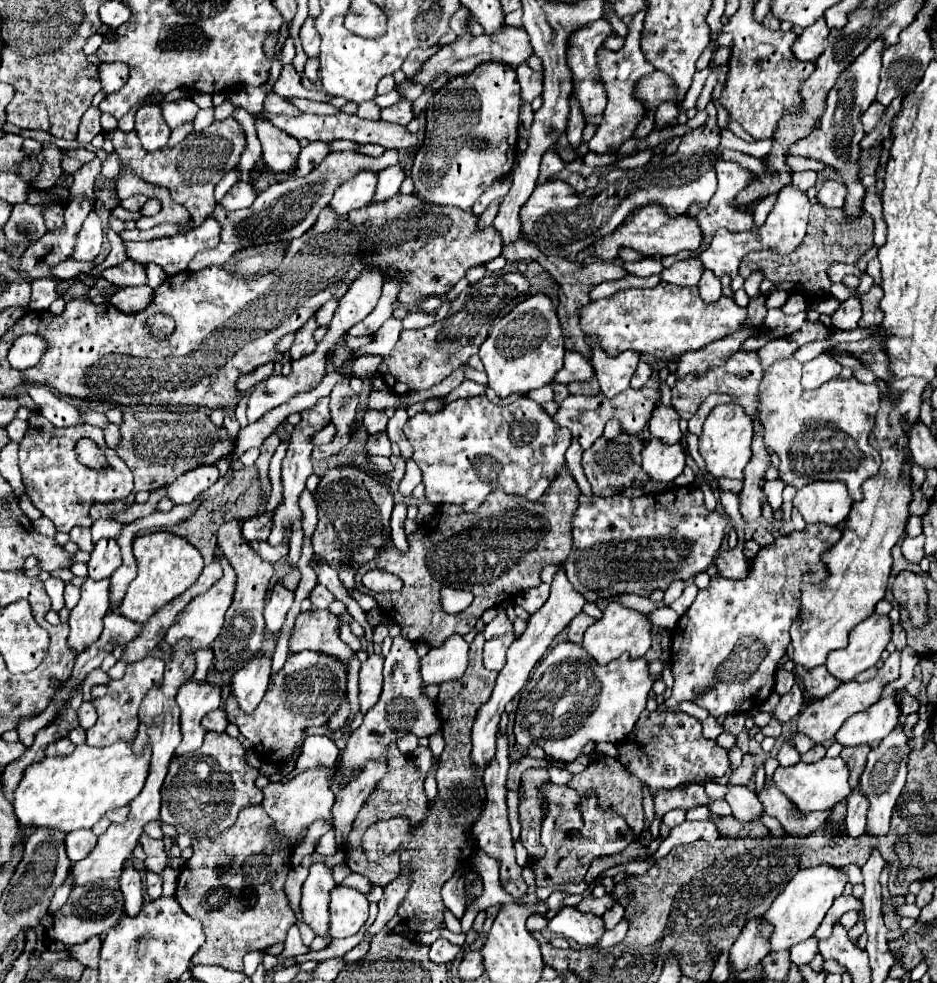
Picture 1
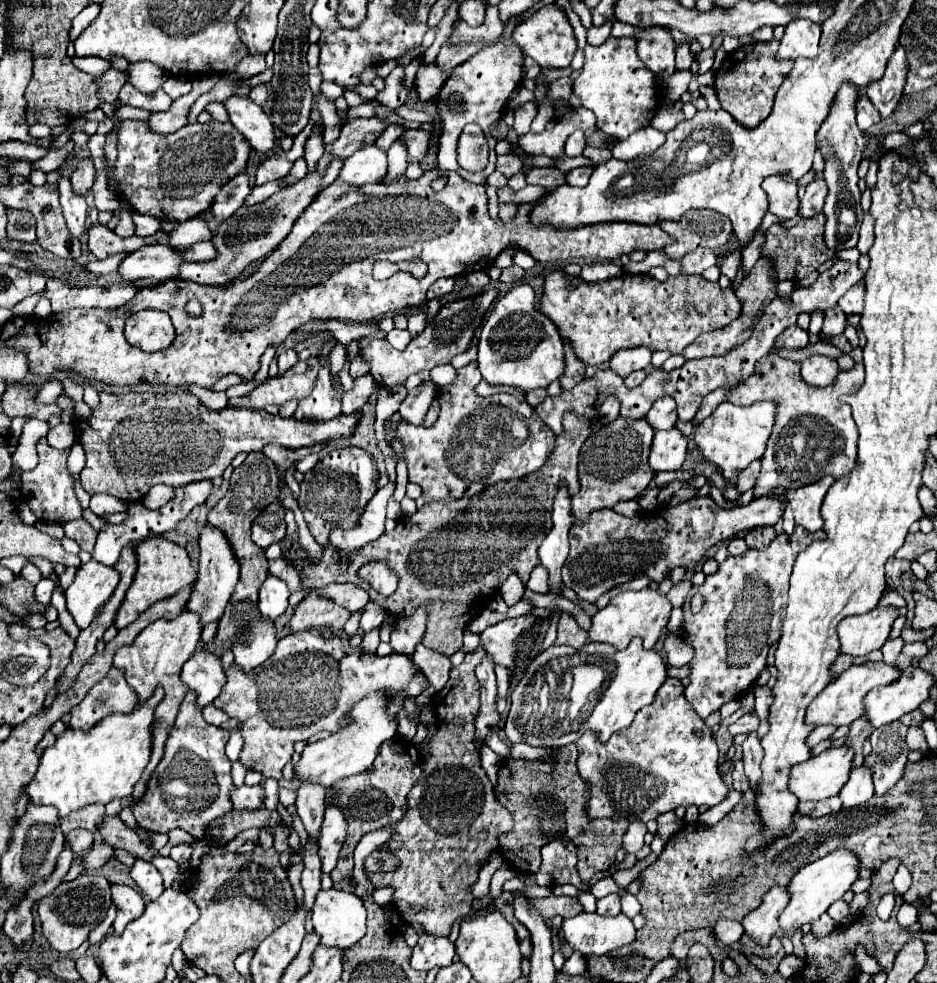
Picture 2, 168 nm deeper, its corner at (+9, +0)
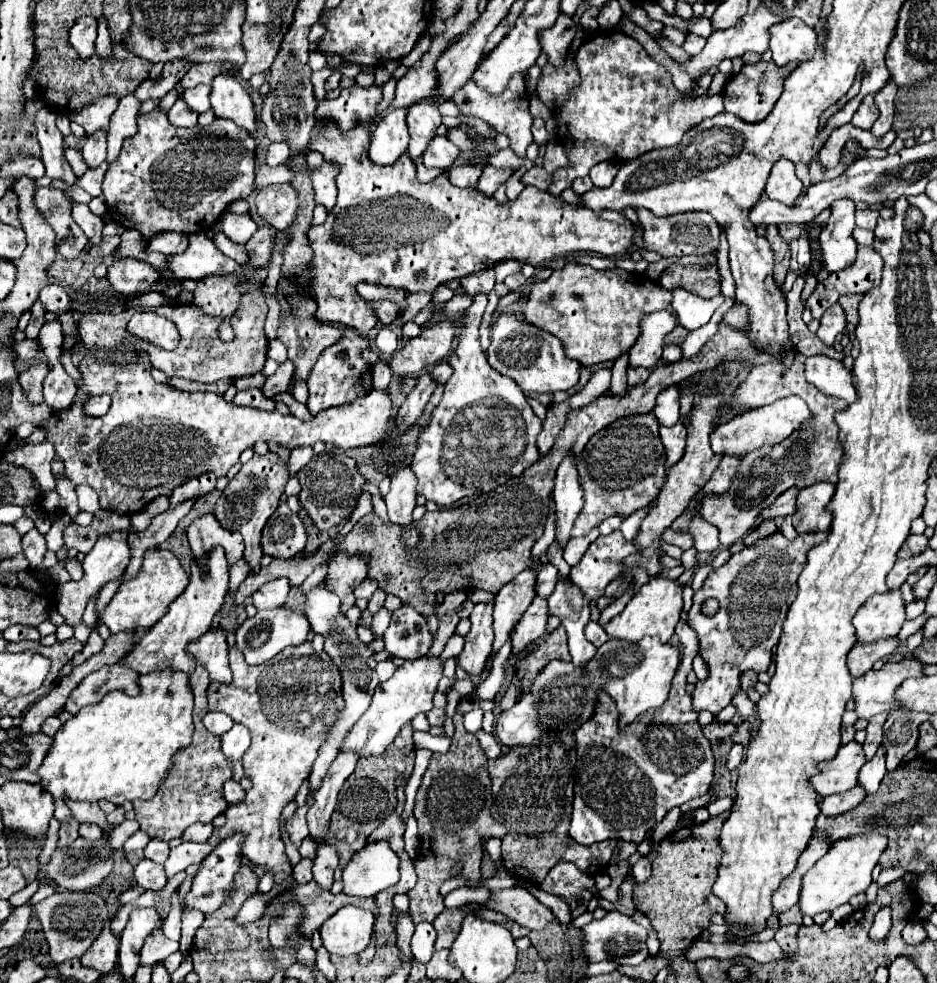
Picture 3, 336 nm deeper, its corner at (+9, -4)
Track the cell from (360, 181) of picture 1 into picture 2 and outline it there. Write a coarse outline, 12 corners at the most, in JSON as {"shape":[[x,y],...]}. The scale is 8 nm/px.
{"shape":[[374,144],[360,148],[338,174],[350,186],[380,182],[386,152]]}

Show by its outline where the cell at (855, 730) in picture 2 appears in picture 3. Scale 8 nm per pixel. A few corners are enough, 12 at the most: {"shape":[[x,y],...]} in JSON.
{"shape":[[886,712],[870,718],[864,752],[868,760],[876,754],[884,726]]}

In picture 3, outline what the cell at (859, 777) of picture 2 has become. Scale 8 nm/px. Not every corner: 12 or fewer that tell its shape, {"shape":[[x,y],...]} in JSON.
{"shape":[[880,746],[862,770],[858,784],[874,794],[886,774],[886,750]]}

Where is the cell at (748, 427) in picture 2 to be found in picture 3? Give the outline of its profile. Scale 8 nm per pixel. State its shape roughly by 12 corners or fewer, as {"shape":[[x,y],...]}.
{"shape":[[798,396],[722,422],[716,454],[778,444],[812,418]]}

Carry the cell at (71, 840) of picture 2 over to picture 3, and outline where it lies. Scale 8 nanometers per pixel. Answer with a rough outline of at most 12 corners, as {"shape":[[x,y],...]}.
{"shape":[[80,824],[80,836],[98,842],[102,830],[96,824]]}

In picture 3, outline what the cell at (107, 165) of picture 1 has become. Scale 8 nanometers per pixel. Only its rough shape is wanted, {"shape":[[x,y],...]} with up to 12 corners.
{"shape":[[98,20],[96,50],[102,56],[112,54],[108,28]]}

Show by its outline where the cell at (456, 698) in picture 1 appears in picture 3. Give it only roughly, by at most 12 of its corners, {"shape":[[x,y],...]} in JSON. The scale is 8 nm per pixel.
{"shape":[[460,714],[414,804],[422,842],[408,892],[416,924],[444,910],[456,862],[480,882],[490,816],[488,758]]}

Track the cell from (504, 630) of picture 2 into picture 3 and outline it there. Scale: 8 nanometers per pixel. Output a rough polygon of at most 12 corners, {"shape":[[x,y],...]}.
{"shape":[[536,596],[512,636],[514,656],[546,632],[546,598]]}

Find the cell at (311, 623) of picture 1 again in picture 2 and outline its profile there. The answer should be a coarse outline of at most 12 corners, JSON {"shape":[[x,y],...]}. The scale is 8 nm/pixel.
{"shape":[[308,594],[296,606],[290,632],[346,624],[350,612]]}

